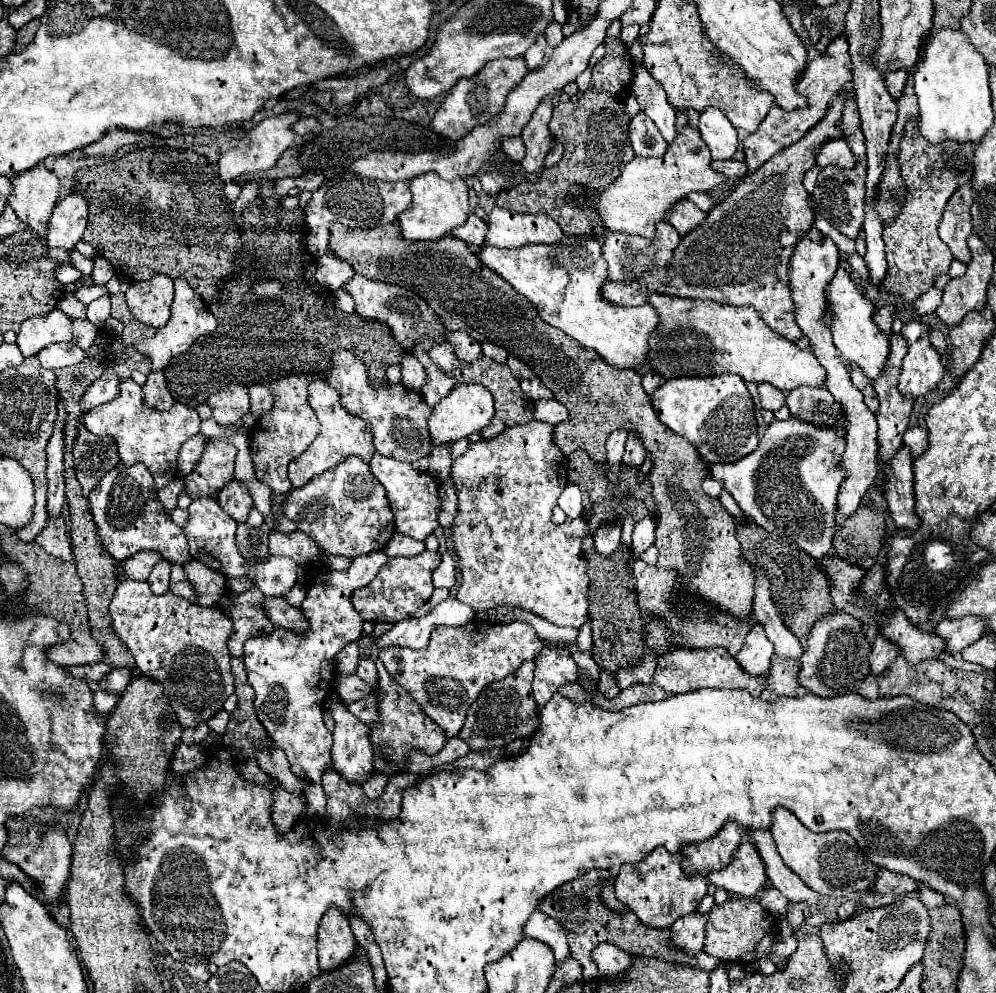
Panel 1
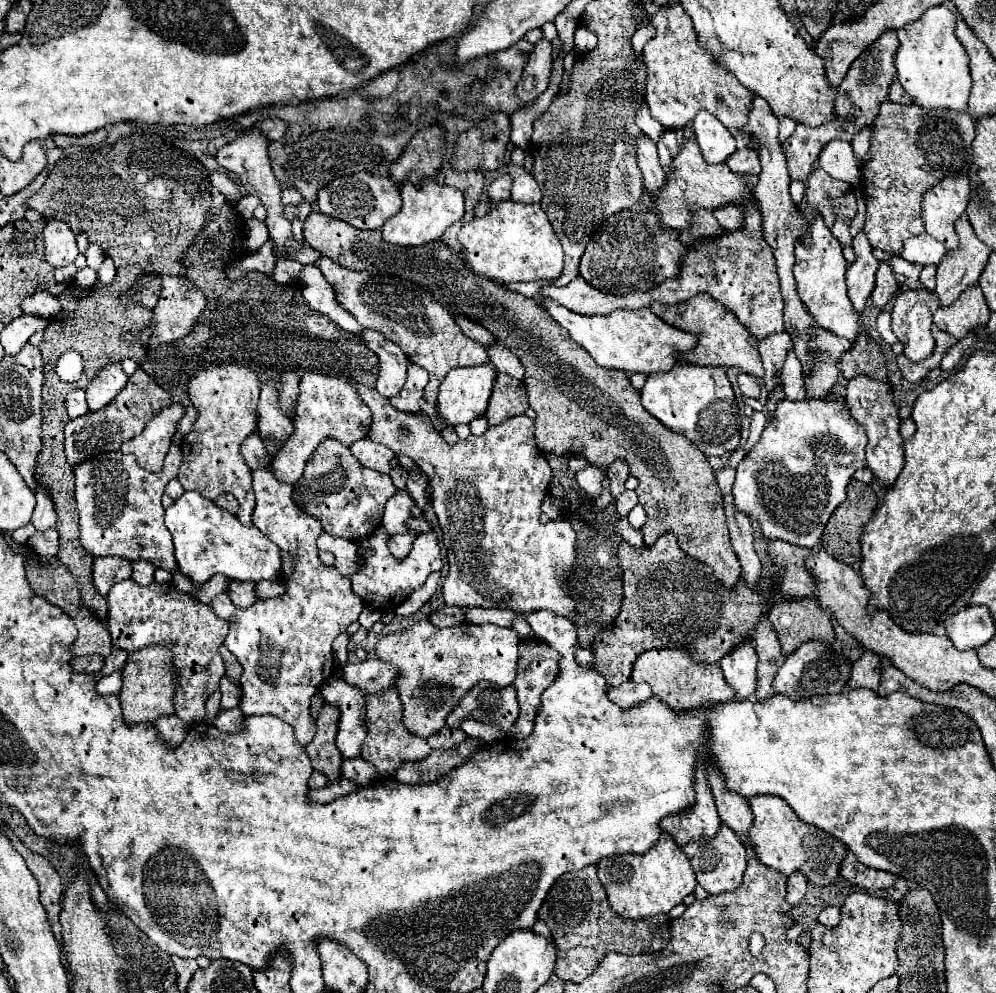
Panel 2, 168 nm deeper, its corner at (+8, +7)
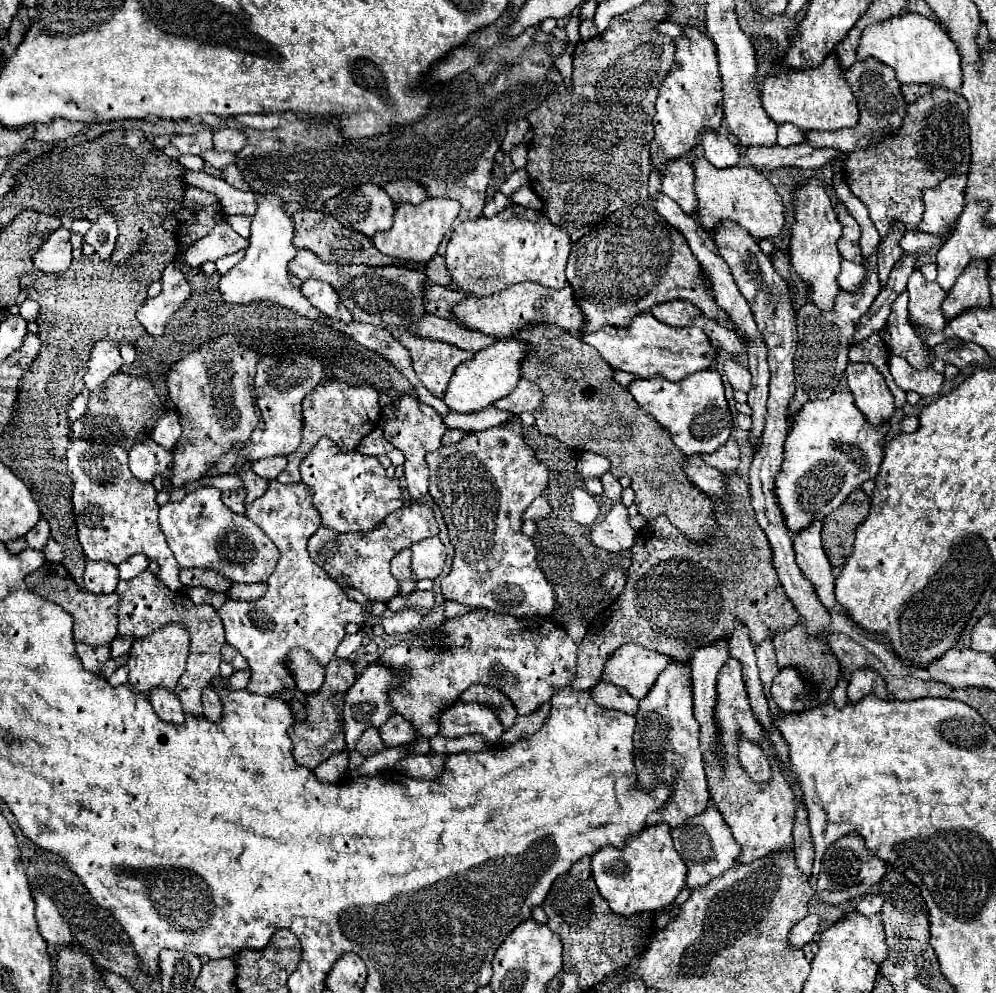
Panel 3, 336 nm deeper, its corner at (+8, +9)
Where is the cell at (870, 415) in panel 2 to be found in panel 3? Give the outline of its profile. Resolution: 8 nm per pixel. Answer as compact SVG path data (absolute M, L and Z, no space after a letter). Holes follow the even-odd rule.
M848 362L848 388L854 394L856 406L874 426L882 426L894 414L894 396L886 386L884 376L868 362Z

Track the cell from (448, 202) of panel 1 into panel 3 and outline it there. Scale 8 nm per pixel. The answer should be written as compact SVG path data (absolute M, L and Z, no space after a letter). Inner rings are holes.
M426 198L420 206L400 204L394 210L394 226L388 232L378 232L372 238L374 246L390 258L406 260L412 264L428 264L432 260L432 256L436 254L442 238L450 230L452 222L456 220L458 210L460 210L460 204L456 200L448 200L448 198L434 198L434 200Z

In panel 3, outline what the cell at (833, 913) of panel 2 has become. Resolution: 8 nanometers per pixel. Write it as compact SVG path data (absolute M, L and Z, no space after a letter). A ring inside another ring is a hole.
M810 914L806 918L802 918L800 922L796 922L796 926L792 928L792 932L788 934L788 944L792 948L804 948L804 944L814 940L814 934L818 930L818 914Z

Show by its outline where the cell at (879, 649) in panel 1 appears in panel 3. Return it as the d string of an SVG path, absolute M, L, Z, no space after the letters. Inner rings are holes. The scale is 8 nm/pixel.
M860 668L856 672L852 672L850 676L850 684L848 684L848 700L850 702L858 702L860 698L874 694L882 700L888 698L886 692L886 684L882 680L882 676L870 668Z

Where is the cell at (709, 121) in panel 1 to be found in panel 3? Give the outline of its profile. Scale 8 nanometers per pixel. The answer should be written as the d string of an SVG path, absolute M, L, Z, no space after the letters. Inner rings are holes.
M718 132L702 134L702 146L704 146L706 160L712 162L716 168L732 168L740 160L738 148Z

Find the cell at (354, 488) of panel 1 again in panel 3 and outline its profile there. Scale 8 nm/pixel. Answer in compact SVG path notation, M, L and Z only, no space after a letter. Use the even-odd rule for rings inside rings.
M320 438L318 444L300 464L302 482L312 490L312 504L322 516L322 526L336 532L368 532L374 530L392 510L404 506L404 498L396 480L386 478L378 458L362 456L352 450L344 454L330 438Z

